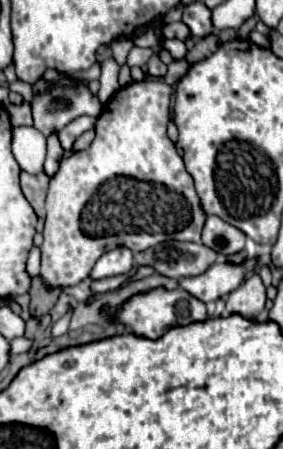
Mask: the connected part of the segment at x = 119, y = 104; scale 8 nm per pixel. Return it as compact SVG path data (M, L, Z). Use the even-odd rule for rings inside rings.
M134 81L114 93L104 105L102 115L96 121L96 137L86 151L78 151L60 161L58 173L50 179L46 197L46 225L42 251L42 279L50 287L68 287L86 279L102 253L116 247L128 247L132 251L144 251L158 243L176 241L200 241L200 231L206 221L206 213L200 205L194 189L194 179L184 167L184 159L178 155L174 143L166 133L168 113L174 89L158 81Z

